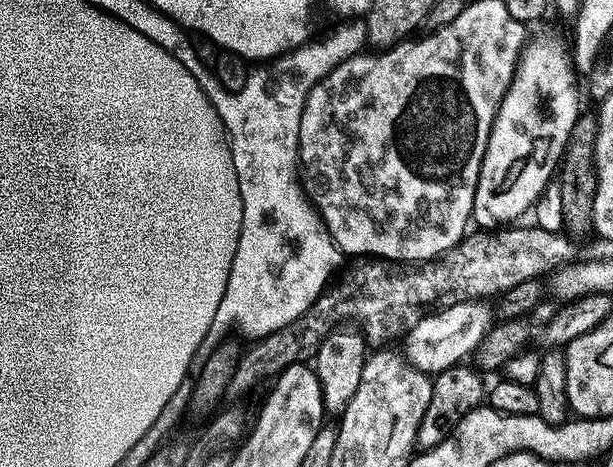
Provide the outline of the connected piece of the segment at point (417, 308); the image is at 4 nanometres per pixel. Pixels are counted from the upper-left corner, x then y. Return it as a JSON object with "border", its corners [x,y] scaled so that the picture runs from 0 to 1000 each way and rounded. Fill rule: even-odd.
{"border":[[[852,484],[762,503],[713,557],[690,563],[688,582],[680,582],[675,570],[664,572],[669,574],[664,582],[654,582],[649,576],[654,572],[630,561],[579,563],[584,567],[573,582],[560,580],[558,602],[527,625],[494,677],[483,681],[483,690],[457,698],[457,707],[413,730],[408,745],[396,752],[369,829],[367,854],[388,857],[419,827],[421,812],[452,807],[470,784],[512,767],[525,728],[546,698],[560,692],[556,685],[597,685],[597,737],[630,741],[635,728],[654,730],[701,670],[759,642],[811,636],[852,604],[889,593],[889,582],[902,587],[945,555],[943,531],[930,516],[935,512],[928,503],[915,495],[896,497],[876,484],[845,486]]]}

